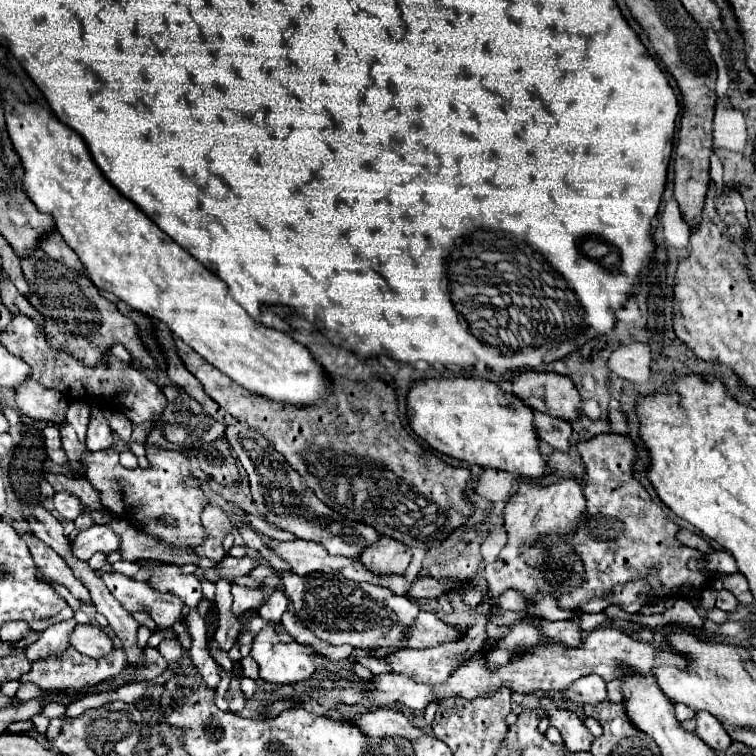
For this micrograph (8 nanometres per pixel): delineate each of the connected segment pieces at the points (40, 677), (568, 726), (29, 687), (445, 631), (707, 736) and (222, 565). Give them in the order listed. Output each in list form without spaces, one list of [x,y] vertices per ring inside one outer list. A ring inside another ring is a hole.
[[[70,649],[62,659],[50,657],[44,661],[34,661],[32,671],[20,677],[22,681],[36,683],[48,689],[74,689],[88,685],[88,657]]]
[[[540,697],[540,709],[546,713],[546,717],[550,719],[550,725],[556,727],[562,737],[564,737],[564,745],[572,751],[588,751],[592,745],[592,735],[586,731],[582,719],[568,709],[558,707],[550,697]]]
[[[23,684],[19,687],[18,692],[16,692],[16,698],[19,700],[28,700],[38,696],[48,695],[48,691],[42,690],[34,684]]]
[[[420,611],[406,647],[412,647],[412,649],[430,647],[432,649],[432,647],[438,647],[438,645],[444,645],[450,641],[458,641],[460,637],[462,637],[460,629],[440,621],[434,613]]]
[[[698,711],[696,713],[696,735],[714,751],[726,751],[732,743],[730,735],[726,733],[726,729],[718,723],[718,719],[714,719],[710,713],[706,711]]]
[[[226,555],[216,567],[210,567],[210,569],[202,569],[198,567],[194,573],[198,575],[198,579],[206,579],[210,583],[218,583],[220,579],[234,579],[234,577],[242,577],[242,575],[248,575],[250,569],[256,567],[256,561],[250,559],[248,555],[244,555],[242,559],[236,559],[236,557],[230,557]]]

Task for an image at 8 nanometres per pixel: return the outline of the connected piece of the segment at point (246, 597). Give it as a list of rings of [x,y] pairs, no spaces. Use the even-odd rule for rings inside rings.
[[[232,585],[232,597],[234,597],[234,603],[232,603],[232,611],[236,615],[244,613],[244,611],[250,611],[250,609],[256,609],[260,607],[262,599],[264,599],[264,593],[260,589],[252,589],[252,587],[242,587],[242,585]]]

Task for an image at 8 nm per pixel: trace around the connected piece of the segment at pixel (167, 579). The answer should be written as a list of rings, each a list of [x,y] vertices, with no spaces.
[[[158,567],[150,571],[152,571],[150,585],[154,589],[164,593],[174,593],[188,607],[198,609],[202,601],[202,589],[200,589],[200,581],[194,575],[182,575],[176,567]]]

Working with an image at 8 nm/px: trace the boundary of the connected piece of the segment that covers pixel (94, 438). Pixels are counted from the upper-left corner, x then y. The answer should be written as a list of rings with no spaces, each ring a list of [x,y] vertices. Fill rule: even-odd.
[[[92,413],[90,415],[90,425],[88,425],[88,437],[86,437],[86,447],[90,451],[104,451],[114,447],[114,435],[112,429],[102,413]]]

